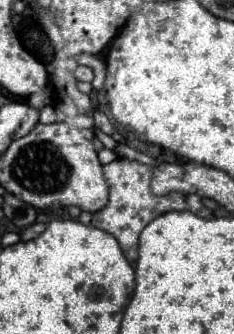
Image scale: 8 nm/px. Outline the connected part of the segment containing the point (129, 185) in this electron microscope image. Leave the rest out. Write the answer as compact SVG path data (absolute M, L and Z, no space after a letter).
M117 158L111 164L103 166L103 174L109 186L109 202L105 208L101 208L99 212L93 214L93 222L91 226L101 228L105 232L111 232L111 236L115 236L115 240L119 240L119 246L123 248L127 260L133 264L135 262L135 254L137 254L137 242L139 242L139 234L141 230L155 220L155 216L161 216L163 212L171 212L171 210L187 210L187 212L195 212L197 216L203 218L211 218L211 210L207 210L201 202L201 198L197 194L167 194L167 196L155 196L149 188L151 182L151 170L145 164L139 164L135 160L129 158Z

